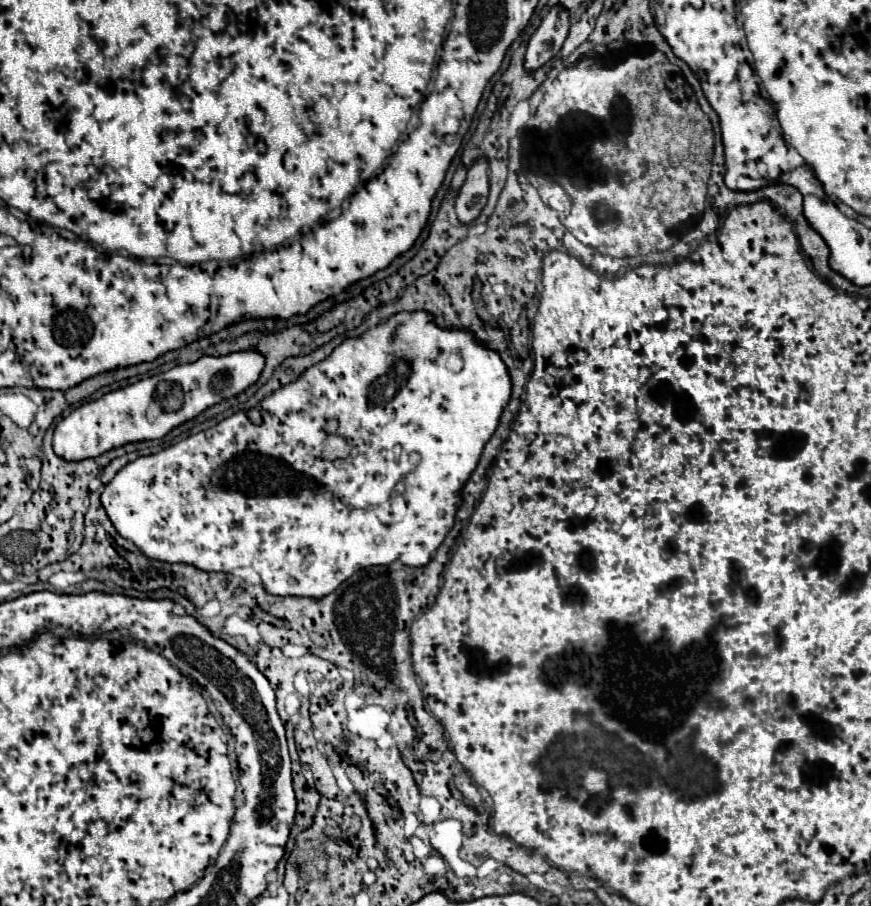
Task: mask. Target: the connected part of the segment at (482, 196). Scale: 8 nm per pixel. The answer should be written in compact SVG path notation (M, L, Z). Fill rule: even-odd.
M479 158L475 160L475 164L471 164L467 180L459 190L455 204L457 218L463 224L473 222L487 202L487 194L489 194L489 164L487 158Z

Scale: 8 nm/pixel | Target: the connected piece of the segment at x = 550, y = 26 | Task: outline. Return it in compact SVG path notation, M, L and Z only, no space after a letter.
M553 6L529 40L527 54L525 54L525 66L529 70L535 70L543 66L545 62L549 62L561 50L567 38L567 32L569 32L567 8Z

